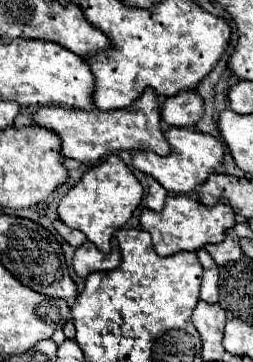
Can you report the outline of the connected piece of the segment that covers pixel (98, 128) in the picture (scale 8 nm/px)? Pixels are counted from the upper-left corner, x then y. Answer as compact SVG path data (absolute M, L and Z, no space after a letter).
M145 89L145 93L133 101L125 109L117 111L101 111L101 109L63 109L63 107L39 107L33 113L33 125L55 131L61 139L61 155L71 157L81 163L97 163L105 153L119 151L153 151L157 155L169 155L171 147L163 137L161 129L161 105L159 97L153 89Z

